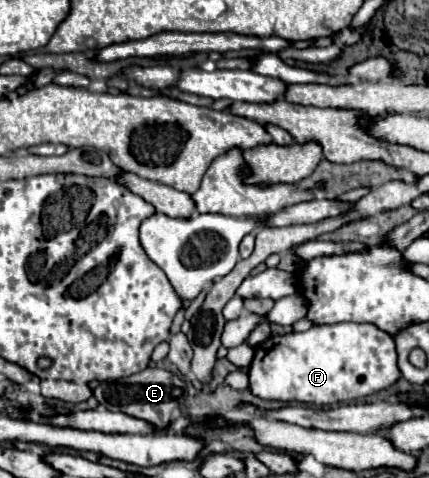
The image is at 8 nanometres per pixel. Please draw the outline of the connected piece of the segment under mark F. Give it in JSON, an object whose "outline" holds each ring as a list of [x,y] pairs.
{"outline":[[[336,323],[328,327],[310,327],[304,333],[290,333],[266,339],[262,345],[254,347],[254,359],[250,363],[248,377],[252,393],[262,399],[332,405],[364,397],[370,393],[378,393],[390,387],[400,377],[400,371],[396,365],[394,339],[390,339],[388,333],[380,331],[370,323]]]}

